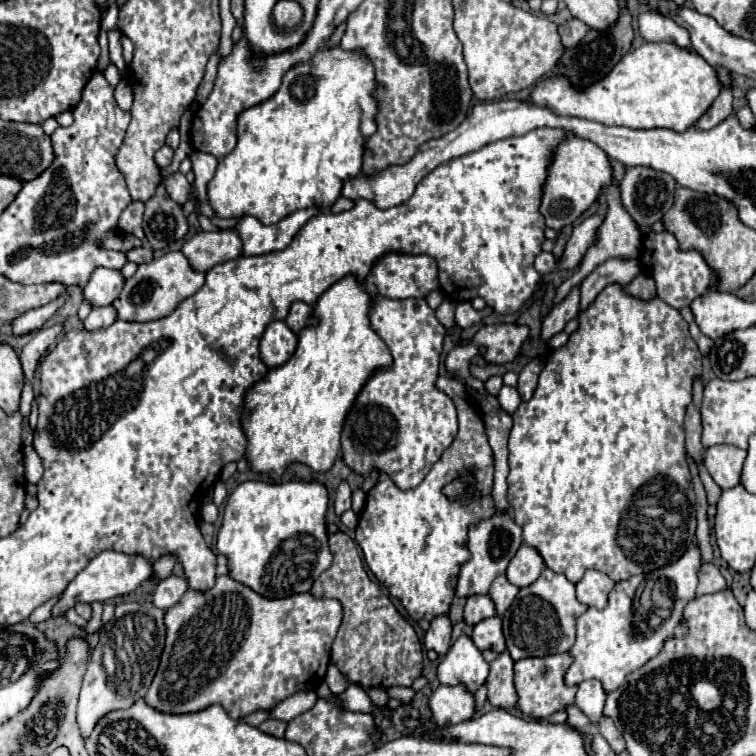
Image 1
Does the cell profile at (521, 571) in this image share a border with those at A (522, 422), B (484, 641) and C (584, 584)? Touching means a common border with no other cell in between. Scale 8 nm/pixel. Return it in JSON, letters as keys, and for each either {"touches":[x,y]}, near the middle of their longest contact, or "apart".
{"A":{"touches":[537,552]},"B":"apart","C":"apart"}

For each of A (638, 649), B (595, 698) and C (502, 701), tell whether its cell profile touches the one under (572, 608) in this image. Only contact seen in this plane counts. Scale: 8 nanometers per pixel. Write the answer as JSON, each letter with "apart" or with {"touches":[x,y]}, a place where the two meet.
{"A":{"touches":[576,628]},"B":"apart","C":{"touches":[509,655]}}

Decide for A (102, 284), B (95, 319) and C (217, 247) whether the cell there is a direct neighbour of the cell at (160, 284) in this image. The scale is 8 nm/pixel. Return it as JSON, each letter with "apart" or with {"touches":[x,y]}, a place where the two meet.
{"A":{"touches":[120,291]},"B":{"touches":[115,310]},"C":{"touches":[190,264]}}

